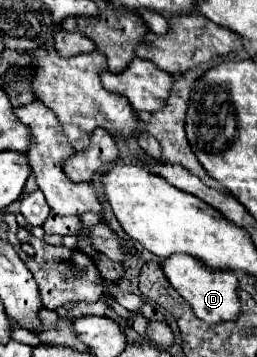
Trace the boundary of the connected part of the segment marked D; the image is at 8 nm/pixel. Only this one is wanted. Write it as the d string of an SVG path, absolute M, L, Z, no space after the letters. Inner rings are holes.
M174 255L162 263L162 269L172 283L172 287L190 303L194 315L208 325L236 321L240 315L240 297L238 297L238 279L232 271L206 271L198 267L190 255Z

